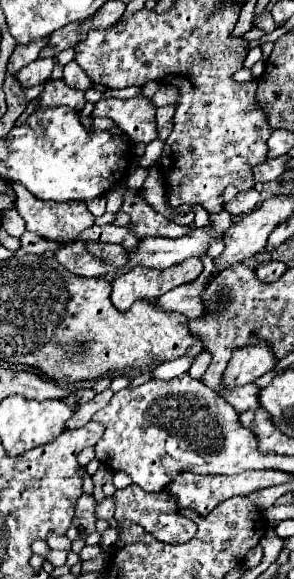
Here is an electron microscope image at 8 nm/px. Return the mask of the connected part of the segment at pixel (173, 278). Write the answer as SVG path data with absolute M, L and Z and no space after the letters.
M192 257L170 269L150 269L144 265L132 267L112 283L112 303L118 311L128 311L138 299L158 299L174 287L192 283L202 273L202 261Z

